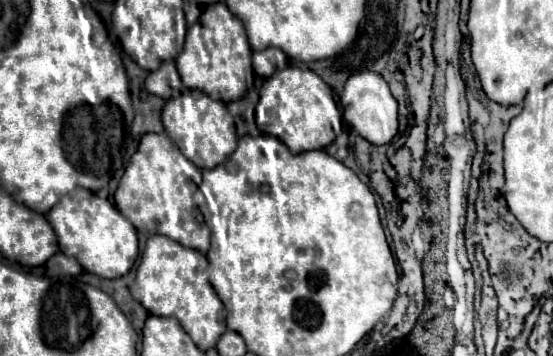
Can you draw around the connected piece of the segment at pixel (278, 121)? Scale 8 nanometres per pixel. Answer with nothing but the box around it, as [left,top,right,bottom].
[255,68,343,154]

